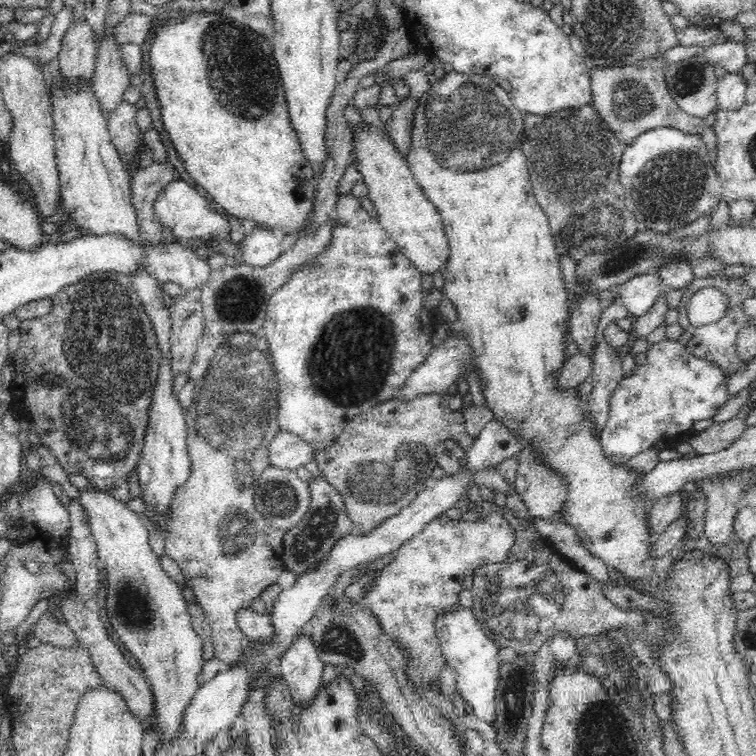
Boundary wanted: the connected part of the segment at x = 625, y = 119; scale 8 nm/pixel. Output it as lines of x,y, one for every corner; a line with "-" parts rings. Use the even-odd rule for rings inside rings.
663,53
654,58
646,58
632,66
604,69
595,65
590,68
593,94
591,105
621,143
630,145
639,134
656,128
669,127
695,134
700,138
709,128
702,119
679,110
678,103
667,89
664,62

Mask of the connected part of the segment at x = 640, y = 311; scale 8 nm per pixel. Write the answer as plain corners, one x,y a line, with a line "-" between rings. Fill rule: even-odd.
638,274
619,287
620,296
632,319
642,316
664,291
658,274

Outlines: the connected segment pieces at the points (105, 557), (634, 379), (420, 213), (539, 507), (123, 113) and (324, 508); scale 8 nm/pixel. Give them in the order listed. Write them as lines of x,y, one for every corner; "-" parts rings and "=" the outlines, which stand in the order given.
78,490
78,502
86,508
90,531
96,539
96,555
100,566
106,571
106,612
116,635
124,643
128,651
138,660
141,671
154,693
154,712
152,712
153,728
150,733
155,736
158,745
178,740
182,732
183,710
196,694
197,675
203,667
203,641
191,626
191,617
187,612
187,602
182,590
176,582
162,569
158,556
148,543
149,529
142,515
122,501
116,500
103,490
=
660,340
648,348
646,356
646,362
636,365
632,376
621,380
610,396
607,421
601,430
600,439
606,458
613,459
615,463
628,462
639,452
654,446
654,442
676,440
676,436
680,436
688,428
692,429
696,422
713,418
729,401
729,387
726,386
728,374
725,370
711,359
696,358
679,341
=
356,126
354,164
368,187
367,197
374,204
377,220
394,239
399,252
421,273
441,272
447,262
448,247
440,213
426,199
414,179
409,163
389,138
389,132
380,126
=
530,449
521,450
517,456
517,474
514,486
528,510
528,517
552,520
562,508
567,495
567,485
562,476
555,476
539,464
=
122,99
116,110
107,118
107,128
110,137
113,139
120,159
125,164
127,172
133,176
139,169
136,169
136,154
138,154
138,140
142,132
136,123
136,105
130,104
=
322,476
312,477
309,482
311,503
305,517
293,529
283,536
283,561
285,570
290,570
300,578
312,566
318,566
330,552
334,542
354,533
350,517
343,503
343,496
332,485
327,484

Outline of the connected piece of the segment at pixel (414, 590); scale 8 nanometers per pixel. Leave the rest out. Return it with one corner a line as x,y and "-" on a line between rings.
498,510
476,521
453,520
440,514
420,534
416,534
398,548
394,561
378,571
378,576
370,584
369,592
358,600
363,608
368,608
373,613
386,636
397,645
396,647
401,644
401,647
413,651
414,658
405,659
405,664
408,677
420,692
424,693
421,688
430,686
431,683
440,686
440,673
446,665
435,630
436,612
442,612
444,608
454,608
456,604
460,606
460,590
463,590
462,583
466,581
467,576
478,566
504,562
512,546
514,527
510,526
505,515
498,513

